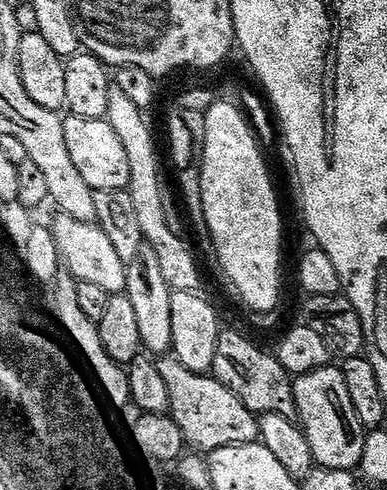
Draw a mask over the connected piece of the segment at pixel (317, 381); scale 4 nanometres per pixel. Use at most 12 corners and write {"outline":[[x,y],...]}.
{"outline":[[342,367],[294,381],[320,468],[355,470],[368,429]]}

